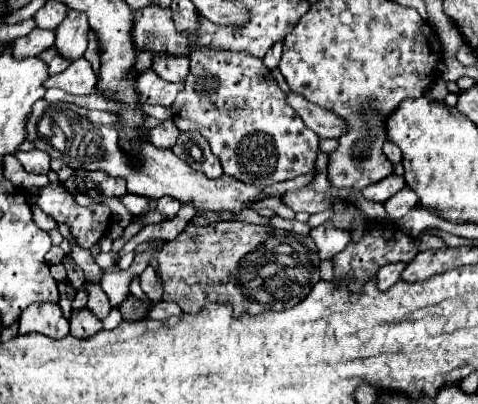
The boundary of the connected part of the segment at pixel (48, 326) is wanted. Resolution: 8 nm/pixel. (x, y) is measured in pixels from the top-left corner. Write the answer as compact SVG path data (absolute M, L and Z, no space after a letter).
M33 303L23 309L19 317L19 333L43 333L53 339L69 333L69 321L63 317L63 309L55 303Z

